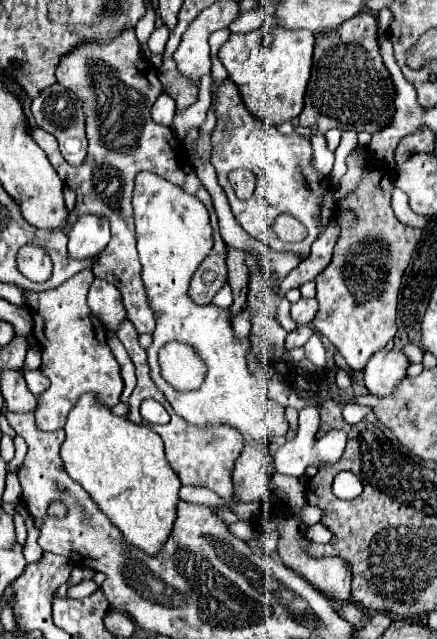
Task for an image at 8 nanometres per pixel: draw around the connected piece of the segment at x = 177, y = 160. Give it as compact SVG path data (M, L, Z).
M124 31L104 47L82 45L60 61L56 69L56 79L60 85L64 85L82 101L82 109L86 115L88 155L82 167L70 167L62 159L58 151L58 141L54 137L42 133L40 127L30 129L32 139L46 151L48 161L56 169L62 183L74 189L78 195L76 207L68 215L68 221L62 229L70 231L70 227L78 221L78 217L86 213L108 219L112 229L112 239L108 247L96 257L92 271L96 277L108 283L118 283L124 307L128 311L128 319L134 323L138 334L152 334L154 313L148 307L148 301L144 297L144 287L140 281L140 261L138 261L134 217L132 217L132 187L134 187L136 173L152 171L166 177L174 185L182 187L186 193L200 199L210 213L210 225L214 229L214 247L196 269L194 281L190 281L188 297L194 303L206 305L212 301L214 293L226 283L226 243L218 231L218 219L212 207L210 193L200 183L192 167L188 167L188 157L186 151L182 153L180 141L174 139L170 129L154 123L150 117L150 109L158 99L158 95L162 93L162 85L156 73L158 73L156 67L150 61L140 57L140 43L134 31Z

